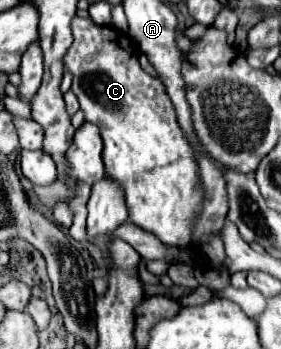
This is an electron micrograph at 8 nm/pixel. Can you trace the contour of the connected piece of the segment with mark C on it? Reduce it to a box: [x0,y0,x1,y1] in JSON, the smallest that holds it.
[65,16,211,250]

